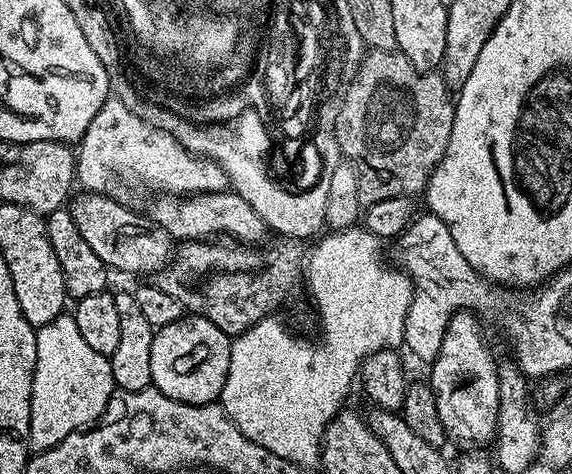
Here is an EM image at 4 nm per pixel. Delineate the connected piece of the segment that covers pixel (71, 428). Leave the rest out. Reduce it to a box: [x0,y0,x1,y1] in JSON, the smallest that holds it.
[30,315,114,453]

